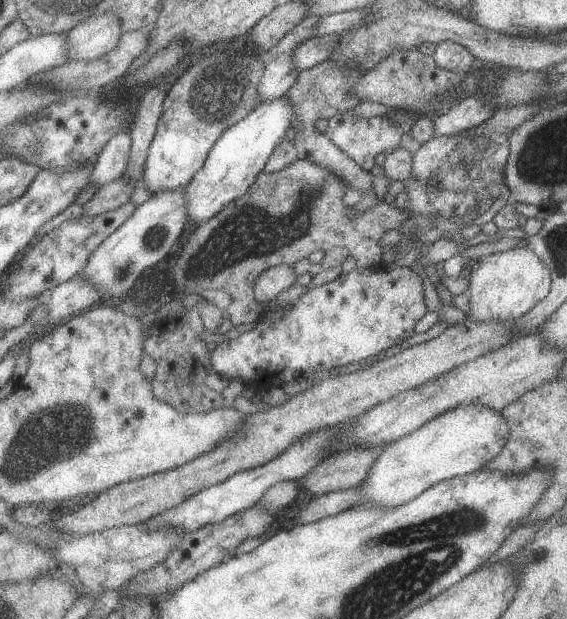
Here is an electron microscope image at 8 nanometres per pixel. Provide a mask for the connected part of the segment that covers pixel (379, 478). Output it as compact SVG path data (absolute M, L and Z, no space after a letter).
M465 404L387 444L367 480L359 487L361 503L371 502L377 508L397 508L415 500L435 484L481 471L489 460L503 450L510 435L508 422L501 412L485 404Z

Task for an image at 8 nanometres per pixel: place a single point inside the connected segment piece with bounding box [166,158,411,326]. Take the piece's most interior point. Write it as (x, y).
(285, 216)

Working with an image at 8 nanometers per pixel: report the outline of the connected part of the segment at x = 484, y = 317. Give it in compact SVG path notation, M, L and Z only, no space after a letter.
M529 246L481 257L469 278L468 316L477 322L514 320L523 316L548 295L551 284L549 270Z

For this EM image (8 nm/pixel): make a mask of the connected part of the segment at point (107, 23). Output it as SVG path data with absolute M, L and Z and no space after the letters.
M115 12L83 20L66 34L69 38L69 59L87 62L93 62L117 48L124 36L121 18Z

